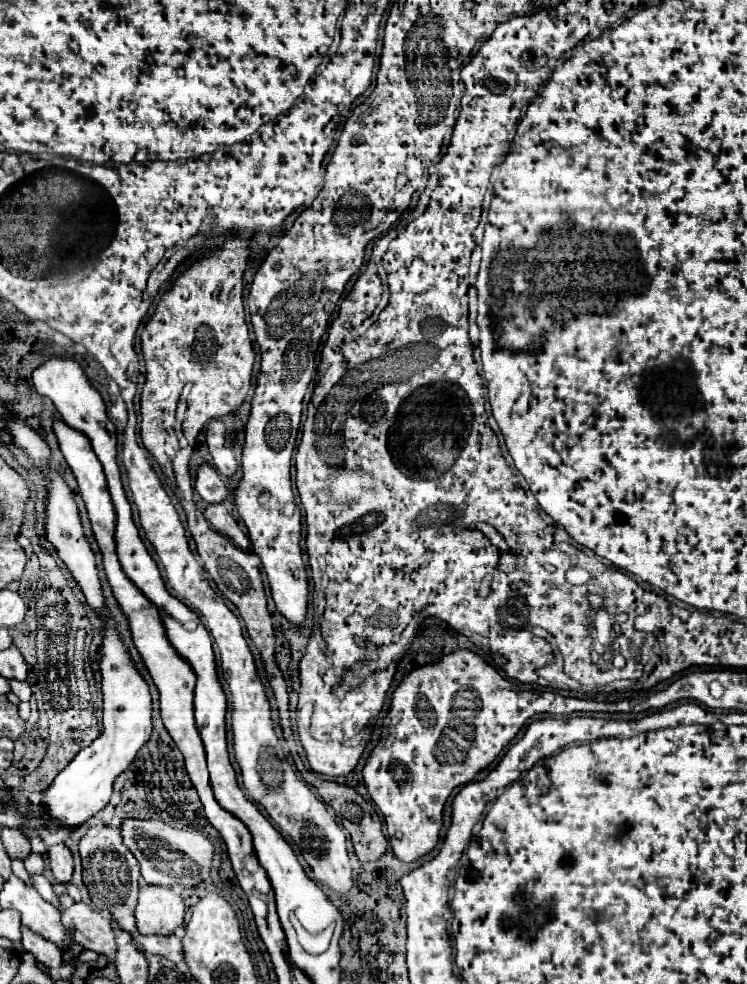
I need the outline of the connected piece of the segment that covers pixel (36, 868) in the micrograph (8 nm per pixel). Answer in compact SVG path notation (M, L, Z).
M31 854L31 856L25 858L25 868L27 868L29 874L43 874L45 862L43 862L43 858L39 854Z

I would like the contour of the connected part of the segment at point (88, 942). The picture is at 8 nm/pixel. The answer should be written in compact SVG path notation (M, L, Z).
M83 902L73 904L61 912L63 924L75 928L73 944L81 944L83 948L95 950L103 954L111 966L115 966L115 932L109 918L103 918L97 910L89 908Z

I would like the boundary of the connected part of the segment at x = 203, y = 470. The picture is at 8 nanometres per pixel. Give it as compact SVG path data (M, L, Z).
M209 462L199 464L195 490L207 504L221 504L229 496L220 474L217 474L217 470Z

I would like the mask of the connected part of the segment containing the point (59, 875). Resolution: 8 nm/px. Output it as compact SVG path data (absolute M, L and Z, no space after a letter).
M55 844L49 848L49 866L53 876L61 884L69 884L73 876L73 856L65 844Z

